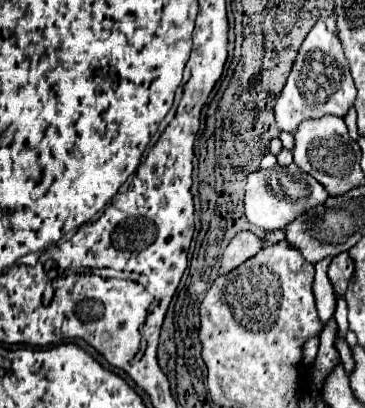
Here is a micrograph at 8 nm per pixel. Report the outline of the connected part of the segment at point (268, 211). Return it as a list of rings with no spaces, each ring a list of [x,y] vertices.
[[[296,164],[274,166],[268,170],[256,170],[248,174],[246,178],[246,196],[244,196],[244,216],[250,224],[264,228],[264,230],[276,230],[284,228],[298,216],[306,214],[306,210],[322,204],[328,198],[328,192],[320,186],[318,180],[314,180],[310,174],[300,170]]]

